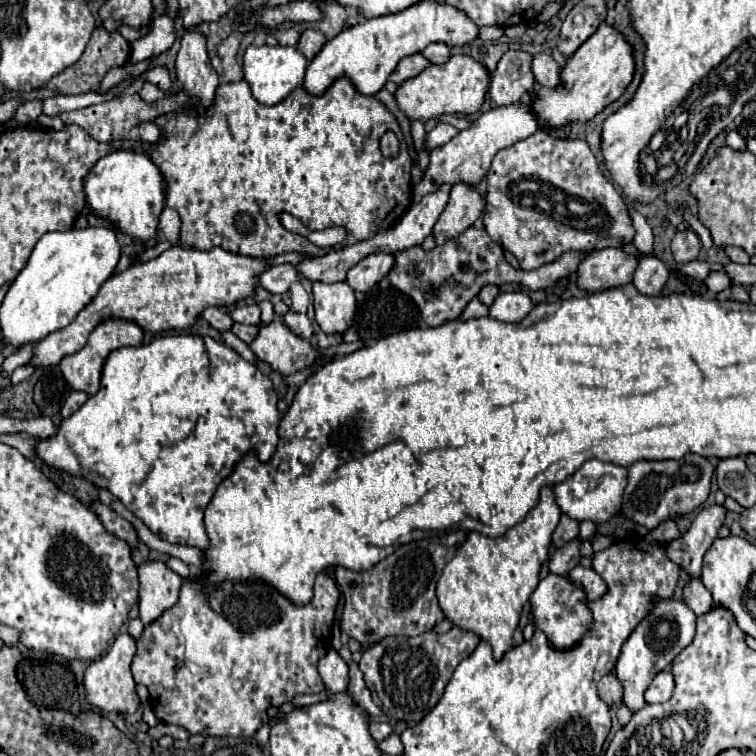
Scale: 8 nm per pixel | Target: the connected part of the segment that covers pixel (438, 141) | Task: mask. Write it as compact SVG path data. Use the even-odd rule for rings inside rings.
M439 123L435 129L431 129L429 133L427 133L427 149L431 151L431 149L435 149L435 147L441 147L443 143L447 143L447 141L451 141L455 135L457 135L459 131L453 127L453 125L449 125L449 123Z

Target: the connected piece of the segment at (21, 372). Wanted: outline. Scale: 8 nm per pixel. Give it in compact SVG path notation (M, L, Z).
M30 365L18 367L11 375L10 385L15 386L23 380L26 380L35 371Z

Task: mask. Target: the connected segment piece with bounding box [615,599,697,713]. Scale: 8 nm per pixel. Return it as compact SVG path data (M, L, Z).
M665 599L665 601L655 601L655 609L651 611L651 615L647 615L647 619L643 619L639 627L629 635L617 659L615 675L625 691L623 703L633 713L645 705L643 693L657 677L657 673L661 673L667 665L671 665L673 659L693 641L695 625L697 625L697 615L685 603L677 599Z

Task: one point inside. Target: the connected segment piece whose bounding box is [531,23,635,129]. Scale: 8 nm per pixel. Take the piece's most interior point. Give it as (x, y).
(598, 73)

